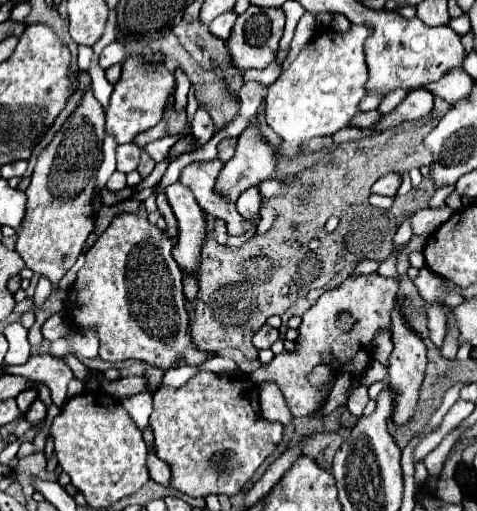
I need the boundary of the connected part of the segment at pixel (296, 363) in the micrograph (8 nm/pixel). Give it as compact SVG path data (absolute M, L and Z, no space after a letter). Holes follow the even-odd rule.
M428 234L412 236L410 244L398 254L398 260L396 260L398 274L394 278L384 278L376 272L348 276L340 286L324 292L318 298L316 306L312 306L302 316L298 350L282 352L274 356L274 360L268 366L260 366L256 372L250 374L250 378L254 382L274 380L280 392L284 394L292 416L312 414L316 404L324 398L324 390L312 388L306 382L306 374L316 364L330 364L336 374L350 374L350 376L360 376L366 370L366 366L372 360L372 338L376 336L378 330L390 328L390 312L394 308L394 300L400 288L400 276L406 276L406 270L410 268L408 256L410 252L422 252L426 240L428 240ZM328 354L334 354L334 360Z

